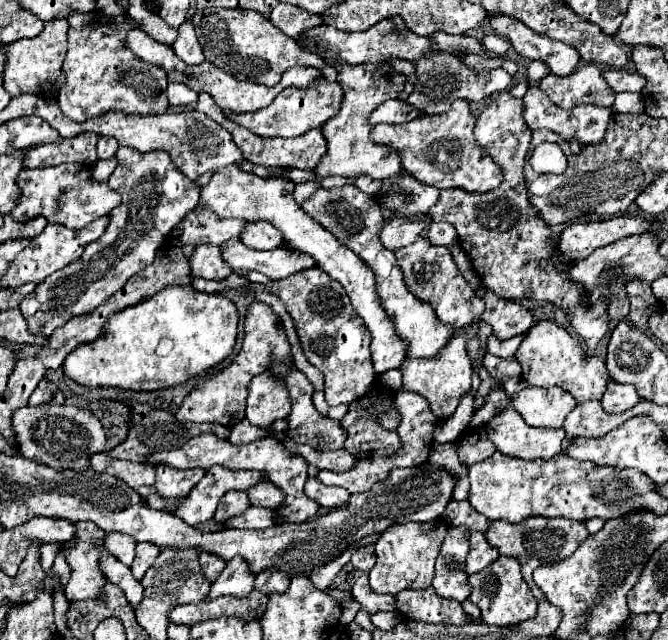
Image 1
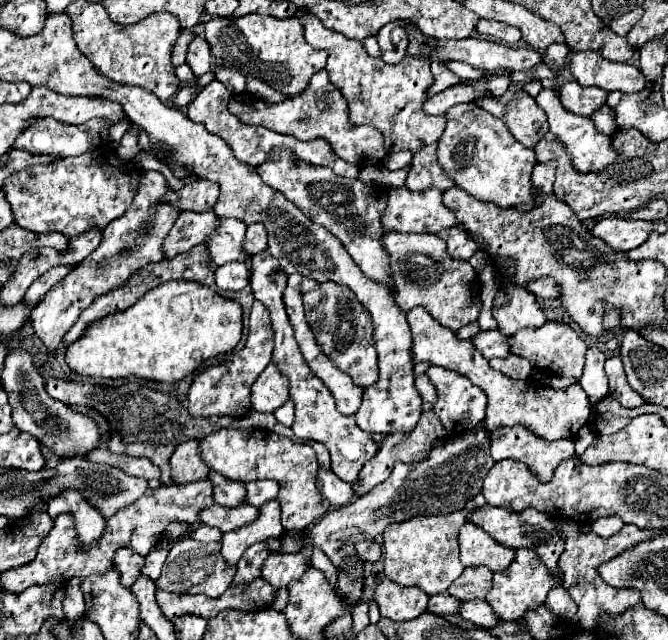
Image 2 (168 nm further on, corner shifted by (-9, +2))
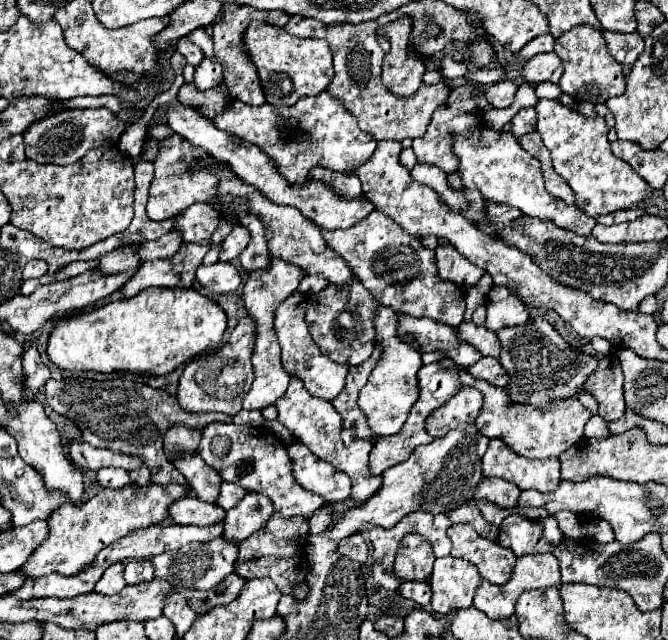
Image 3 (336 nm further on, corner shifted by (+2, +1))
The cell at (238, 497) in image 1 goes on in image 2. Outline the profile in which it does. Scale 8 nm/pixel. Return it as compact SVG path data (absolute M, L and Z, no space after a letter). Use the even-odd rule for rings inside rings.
M210 471L208 479L214 483L214 501L222 507L238 507L246 503L246 493L244 493L244 483L240 481L228 481L228 477Z

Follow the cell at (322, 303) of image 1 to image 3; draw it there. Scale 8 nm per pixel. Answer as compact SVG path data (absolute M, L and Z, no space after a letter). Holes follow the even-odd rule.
M353 282L353 286L343 286L337 290L335 286L327 286L317 296L311 296L307 302L307 324L315 344L321 348L325 356L343 366L359 366L373 352L373 306L377 300L361 282Z

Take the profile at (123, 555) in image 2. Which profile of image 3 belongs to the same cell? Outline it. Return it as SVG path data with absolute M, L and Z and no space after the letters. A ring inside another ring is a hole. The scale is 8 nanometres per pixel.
M117 562L115 566L109 566L109 568L105 570L105 574L101 576L101 580L97 582L95 592L97 592L97 594L105 594L105 596L119 594L119 592L127 586L127 584L125 584L125 578L123 578L123 568L125 568L123 562Z

